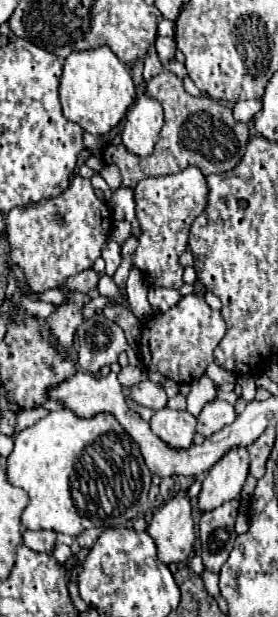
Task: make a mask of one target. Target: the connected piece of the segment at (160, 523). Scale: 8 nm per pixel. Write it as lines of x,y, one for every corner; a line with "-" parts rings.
185,491
175,495
153,515
147,533
153,537
157,559
163,565
187,561
195,543
195,527
191,519
191,503

